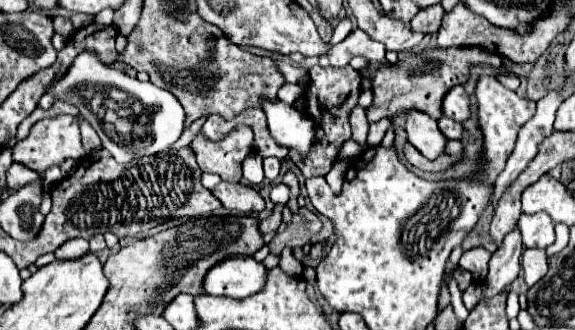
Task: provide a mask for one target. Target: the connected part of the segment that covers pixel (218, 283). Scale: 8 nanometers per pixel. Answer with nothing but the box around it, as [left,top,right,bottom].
[205,256,267,298]

